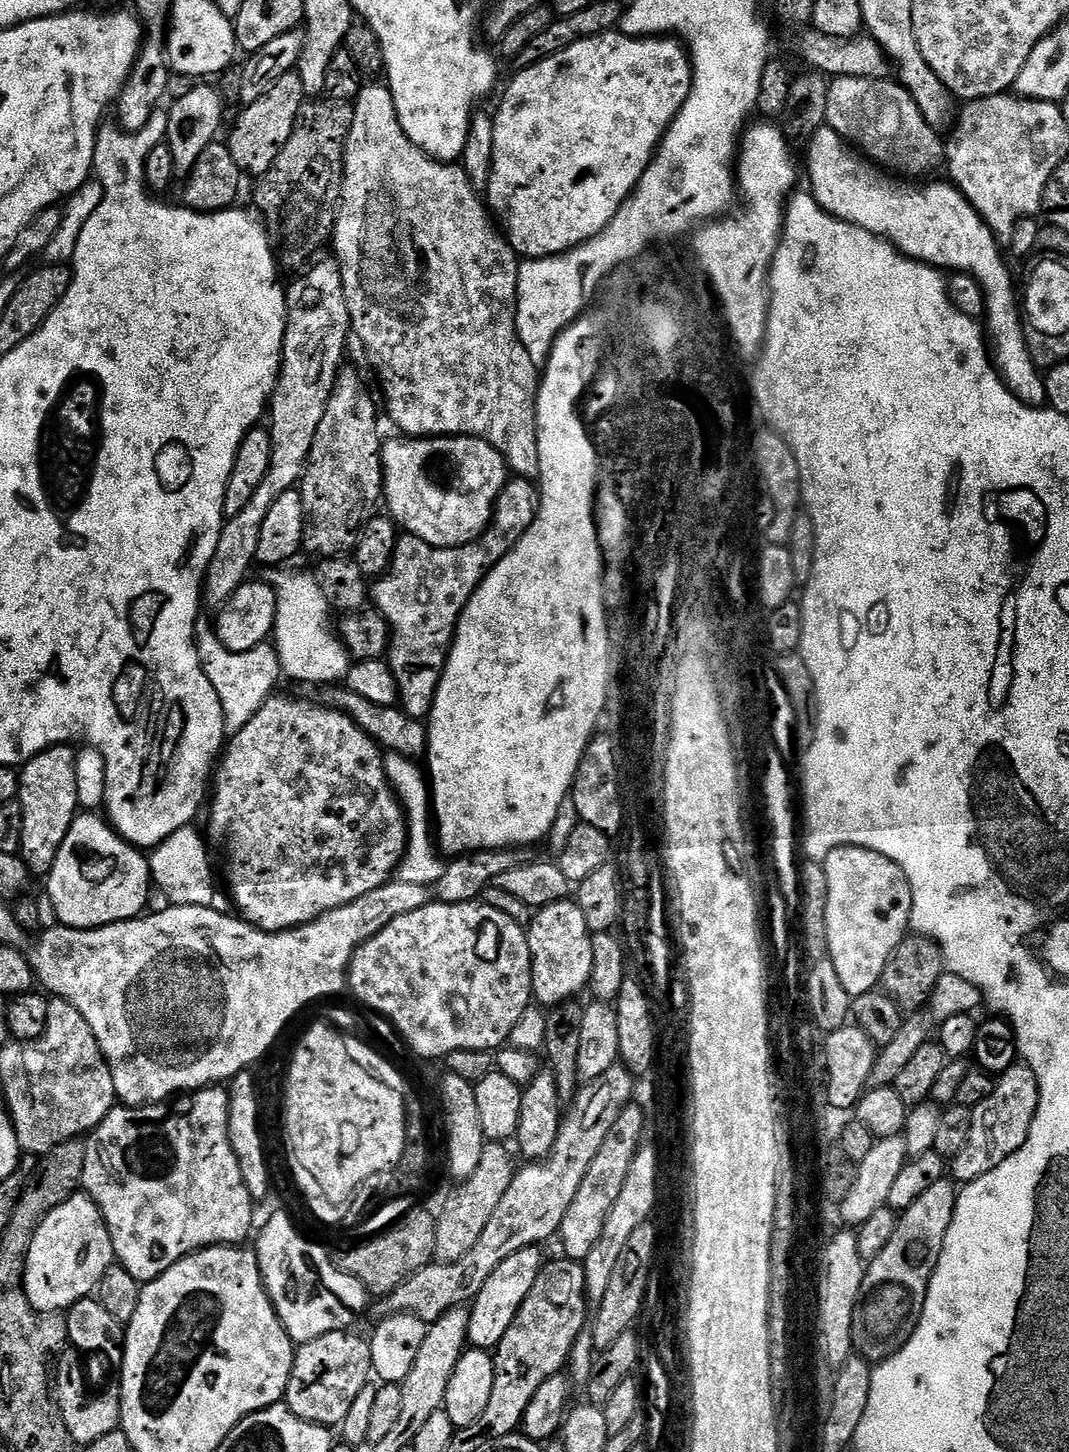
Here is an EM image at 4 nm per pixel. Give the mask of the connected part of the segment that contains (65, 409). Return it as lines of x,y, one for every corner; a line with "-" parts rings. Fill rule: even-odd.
76,368
60,384
56,400
44,408
44,420
40,420
40,432
36,432
36,484
40,484
48,512
56,516
56,524
64,532
92,496
92,484
96,484
96,472
100,472
100,452
104,452
104,380
100,380
100,372

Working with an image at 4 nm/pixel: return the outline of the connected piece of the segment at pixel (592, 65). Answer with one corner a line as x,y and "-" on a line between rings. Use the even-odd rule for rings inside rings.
619,30
611,32
603,32
601,36
591,36
585,40
576,40
574,46
570,46
566,50
562,50
558,54
554,54
550,58
546,58
542,62
538,62
529,68
521,68
515,73
517,76
508,84
508,89
504,92
504,97
500,100
500,105
494,111
494,158
492,159
492,169
490,170
490,178
488,179
488,187
486,189
486,204
490,209
491,215
498,221
499,227
502,229
507,241
512,245
521,257
535,258
538,256
559,256
562,252
570,252
573,248
579,248
588,240
595,240
601,235
600,231
607,226
613,219
619,217
620,208
628,201
632,191
638,186
638,182
642,178
642,174
650,166
653,156
656,154
657,148
660,146
660,141
664,139
665,132
668,131
672,124
672,119
678,114
678,110
682,110
682,106
686,102
686,98
692,92
692,62
688,54
687,48
684,47
681,41
675,38
641,38
638,36
625,36

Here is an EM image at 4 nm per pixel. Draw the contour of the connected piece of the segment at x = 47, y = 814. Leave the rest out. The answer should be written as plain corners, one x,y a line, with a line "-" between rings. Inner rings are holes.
58,744
40,752
19,769
20,850
19,857
33,877
47,877
54,858
78,815
78,784
76,782
77,749

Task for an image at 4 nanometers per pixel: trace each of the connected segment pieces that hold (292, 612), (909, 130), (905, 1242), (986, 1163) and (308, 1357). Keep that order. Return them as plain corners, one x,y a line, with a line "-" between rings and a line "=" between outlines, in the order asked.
272,570
266,576
267,583
272,585
276,601
276,621
272,627
274,647
280,659
280,671
285,677
297,680
300,684
320,684
319,686
332,686
343,681
350,667
350,657
339,635
334,631
334,624
328,621
330,609
326,602
326,594
318,590
315,575
304,572
284,572
288,570
=
835,77
828,86
826,124
873,164
904,178
924,176
931,168
940,168
945,163
945,141
941,133
927,124
914,98
892,78
=
948,1178
927,1188
916,1199
914,1206
899,1213
890,1242
886,1242
885,1248
876,1257
867,1261
860,1293
856,1299
856,1309
852,1315
852,1346
855,1355
867,1360
869,1364
875,1366
882,1360
890,1359
895,1352
899,1352
902,1345
912,1336
916,1323
920,1321
928,1287
938,1266
942,1246
946,1242
946,1230
950,1230
950,1222
954,1218
957,1195
957,1185
=
1023,1062
1010,1070
1006,1070
995,1081
990,1098
972,1109
970,1134
966,1138
966,1146
962,1146
962,1154
958,1154
950,1162
950,1176
961,1185
973,1184
982,1174
990,1174
1010,1154
1014,1154
1026,1142
1030,1134
1030,1126
1034,1122
1034,1114
1038,1108
1040,1087
1028,1065
=
351,1331
331,1332
322,1334
322,1338
314,1338
310,1342
296,1348
296,1357
292,1373
288,1379
288,1389
284,1391
284,1400
289,1410
298,1418
311,1424
325,1426
340,1426
354,1403
358,1392
370,1382
372,1371
372,1350
367,1339
360,1336
351,1336

